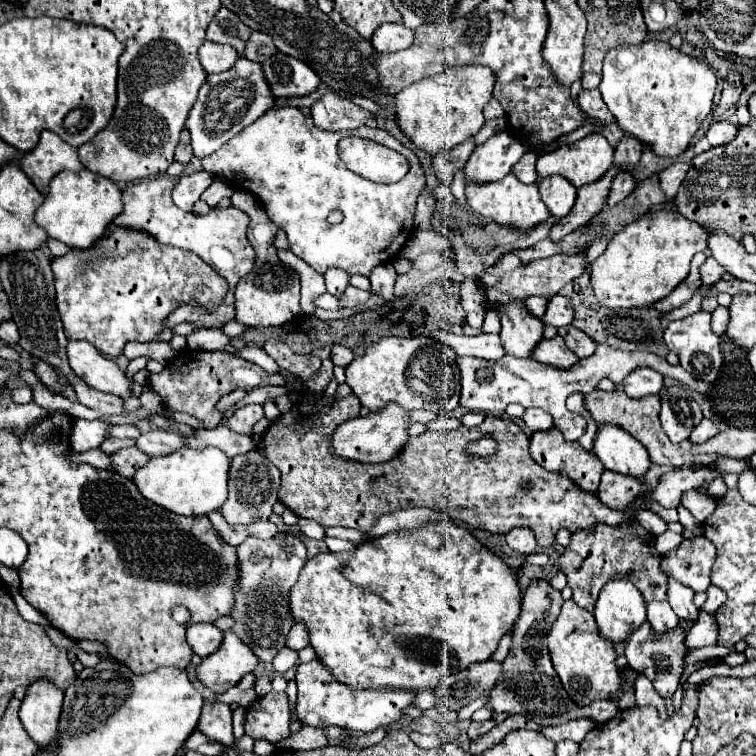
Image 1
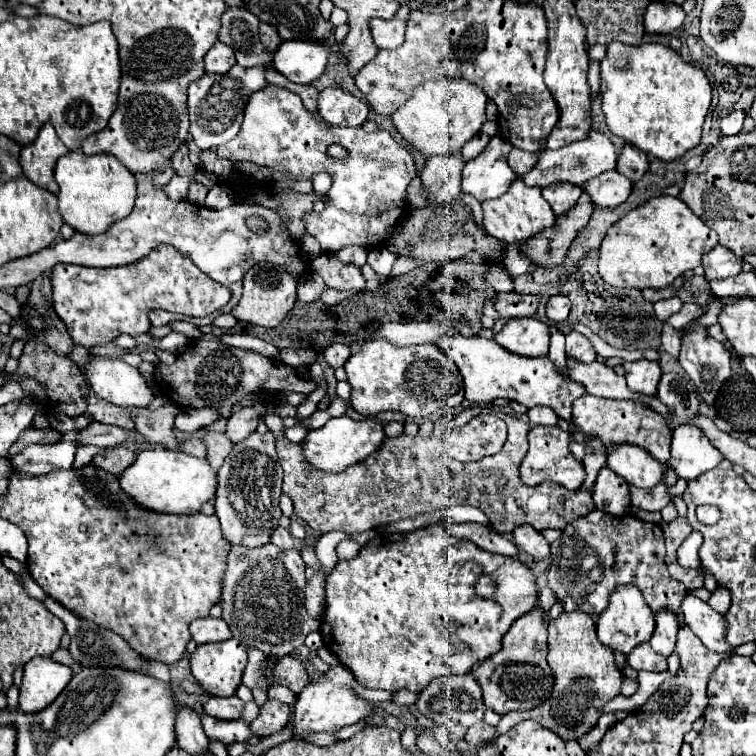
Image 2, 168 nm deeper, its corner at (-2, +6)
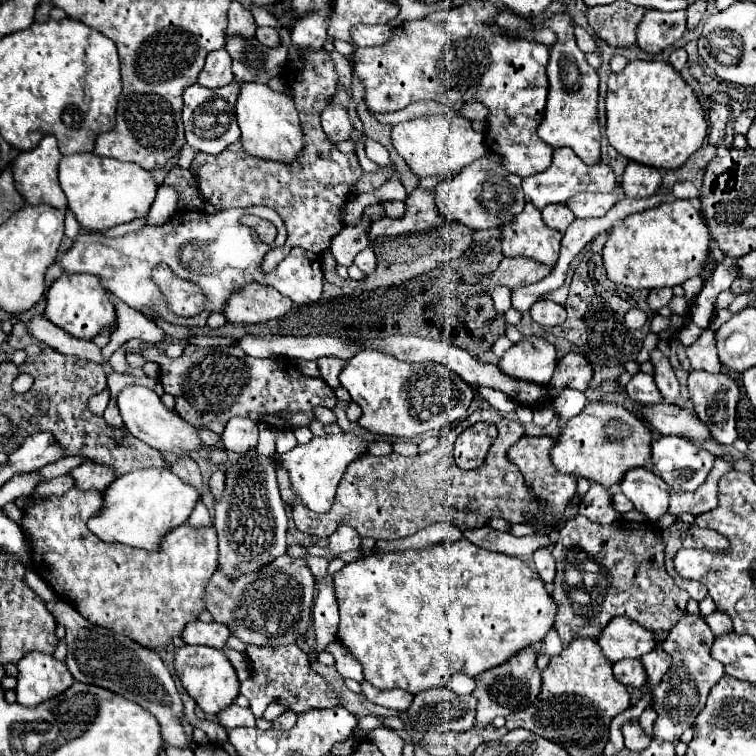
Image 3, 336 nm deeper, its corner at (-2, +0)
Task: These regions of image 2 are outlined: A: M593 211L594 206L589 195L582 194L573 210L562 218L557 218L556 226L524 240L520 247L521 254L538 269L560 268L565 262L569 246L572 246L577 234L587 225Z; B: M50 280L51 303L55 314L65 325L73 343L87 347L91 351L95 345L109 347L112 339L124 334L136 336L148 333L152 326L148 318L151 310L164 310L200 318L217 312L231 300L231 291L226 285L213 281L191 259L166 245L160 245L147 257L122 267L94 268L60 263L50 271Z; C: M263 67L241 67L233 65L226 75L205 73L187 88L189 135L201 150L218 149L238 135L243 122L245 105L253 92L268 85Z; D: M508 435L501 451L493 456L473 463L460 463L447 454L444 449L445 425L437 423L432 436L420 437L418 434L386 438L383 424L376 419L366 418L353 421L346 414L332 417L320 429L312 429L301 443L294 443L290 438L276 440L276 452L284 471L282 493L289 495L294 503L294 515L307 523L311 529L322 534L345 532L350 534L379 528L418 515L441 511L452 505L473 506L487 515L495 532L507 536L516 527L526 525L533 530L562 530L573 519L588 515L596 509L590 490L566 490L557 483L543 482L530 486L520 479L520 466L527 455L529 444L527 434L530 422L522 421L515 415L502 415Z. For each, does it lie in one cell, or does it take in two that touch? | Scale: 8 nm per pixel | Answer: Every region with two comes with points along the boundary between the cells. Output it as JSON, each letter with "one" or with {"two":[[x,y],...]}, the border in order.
{"A":"one","B":"one","C":"one","D":{"two":[[385,437],[361,461],[338,472],[308,466],[301,454],[301,443]]}}

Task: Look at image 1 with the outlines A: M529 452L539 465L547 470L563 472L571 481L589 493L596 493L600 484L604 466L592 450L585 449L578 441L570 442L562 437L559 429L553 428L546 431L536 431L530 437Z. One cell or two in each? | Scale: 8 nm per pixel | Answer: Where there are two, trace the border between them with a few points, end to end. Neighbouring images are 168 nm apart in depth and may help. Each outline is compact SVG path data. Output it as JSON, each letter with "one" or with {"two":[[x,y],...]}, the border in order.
{"A":"one"}

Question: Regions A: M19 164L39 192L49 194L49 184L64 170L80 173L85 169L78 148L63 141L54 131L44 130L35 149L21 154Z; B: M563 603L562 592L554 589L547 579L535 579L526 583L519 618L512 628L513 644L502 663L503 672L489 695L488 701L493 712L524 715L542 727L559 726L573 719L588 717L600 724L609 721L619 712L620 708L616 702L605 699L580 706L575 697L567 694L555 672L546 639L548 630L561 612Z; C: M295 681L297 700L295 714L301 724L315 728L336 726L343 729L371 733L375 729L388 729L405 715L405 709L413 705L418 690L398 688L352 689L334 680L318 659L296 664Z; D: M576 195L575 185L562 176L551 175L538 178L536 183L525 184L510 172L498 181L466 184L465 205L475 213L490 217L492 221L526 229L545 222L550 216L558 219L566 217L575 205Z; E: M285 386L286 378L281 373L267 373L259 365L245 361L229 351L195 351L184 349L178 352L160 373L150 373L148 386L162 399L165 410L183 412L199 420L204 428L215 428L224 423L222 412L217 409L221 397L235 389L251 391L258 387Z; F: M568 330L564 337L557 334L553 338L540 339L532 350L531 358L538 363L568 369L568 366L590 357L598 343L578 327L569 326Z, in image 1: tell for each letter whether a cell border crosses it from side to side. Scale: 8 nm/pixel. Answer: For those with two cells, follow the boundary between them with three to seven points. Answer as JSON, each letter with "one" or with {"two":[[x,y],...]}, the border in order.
{"A":"one","B":"one","C":"one","D":{"two":[[536,183],[542,203],[551,215]]},"E":"one","F":{"two":[[563,337],[564,344],[580,359]]}}

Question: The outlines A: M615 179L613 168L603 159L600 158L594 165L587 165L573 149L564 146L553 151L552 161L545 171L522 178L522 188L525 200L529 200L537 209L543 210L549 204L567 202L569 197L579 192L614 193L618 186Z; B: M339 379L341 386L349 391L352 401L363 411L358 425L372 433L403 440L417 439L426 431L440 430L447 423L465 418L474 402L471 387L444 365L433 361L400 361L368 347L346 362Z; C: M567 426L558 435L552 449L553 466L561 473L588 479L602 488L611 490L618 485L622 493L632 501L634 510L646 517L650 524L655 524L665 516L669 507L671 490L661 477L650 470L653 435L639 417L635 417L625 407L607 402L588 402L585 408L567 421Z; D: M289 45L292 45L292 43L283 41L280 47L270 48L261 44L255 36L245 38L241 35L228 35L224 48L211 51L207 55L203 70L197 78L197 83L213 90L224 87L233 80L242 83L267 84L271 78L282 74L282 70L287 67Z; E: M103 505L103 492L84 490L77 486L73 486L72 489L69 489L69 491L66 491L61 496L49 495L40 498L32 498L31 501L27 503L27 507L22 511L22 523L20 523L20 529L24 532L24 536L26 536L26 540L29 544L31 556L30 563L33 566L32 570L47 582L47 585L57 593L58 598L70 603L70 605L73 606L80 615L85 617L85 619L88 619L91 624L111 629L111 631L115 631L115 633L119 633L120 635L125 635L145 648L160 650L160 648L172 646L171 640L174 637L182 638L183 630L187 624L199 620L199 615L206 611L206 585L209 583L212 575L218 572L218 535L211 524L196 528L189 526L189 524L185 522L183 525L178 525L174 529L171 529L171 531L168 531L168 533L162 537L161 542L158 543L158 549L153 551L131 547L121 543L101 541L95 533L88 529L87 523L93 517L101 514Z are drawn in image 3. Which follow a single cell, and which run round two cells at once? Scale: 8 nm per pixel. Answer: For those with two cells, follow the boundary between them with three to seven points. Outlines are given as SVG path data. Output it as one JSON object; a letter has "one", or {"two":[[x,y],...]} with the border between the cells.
{"A":"one","B":"one","C":{"two":[[649,468],[630,468],[621,478],[619,484]]},"D":{"two":[[224,47],[231,59],[231,70],[234,79]]},"E":"one"}

